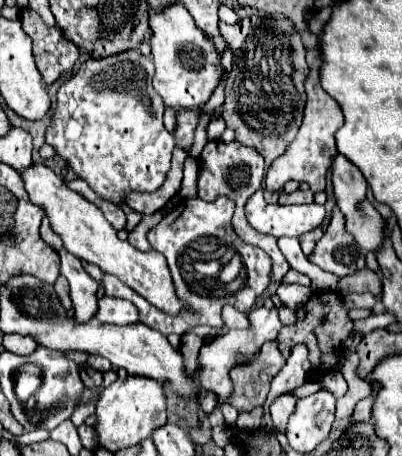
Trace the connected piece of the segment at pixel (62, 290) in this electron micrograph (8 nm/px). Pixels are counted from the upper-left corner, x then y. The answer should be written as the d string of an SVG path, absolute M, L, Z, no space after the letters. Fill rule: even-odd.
M60 275L60 277L56 279L56 283L54 283L54 289L56 289L56 295L58 295L62 307L64 307L66 311L70 311L72 303L70 303L70 297L68 297L68 281L66 281L66 277Z

